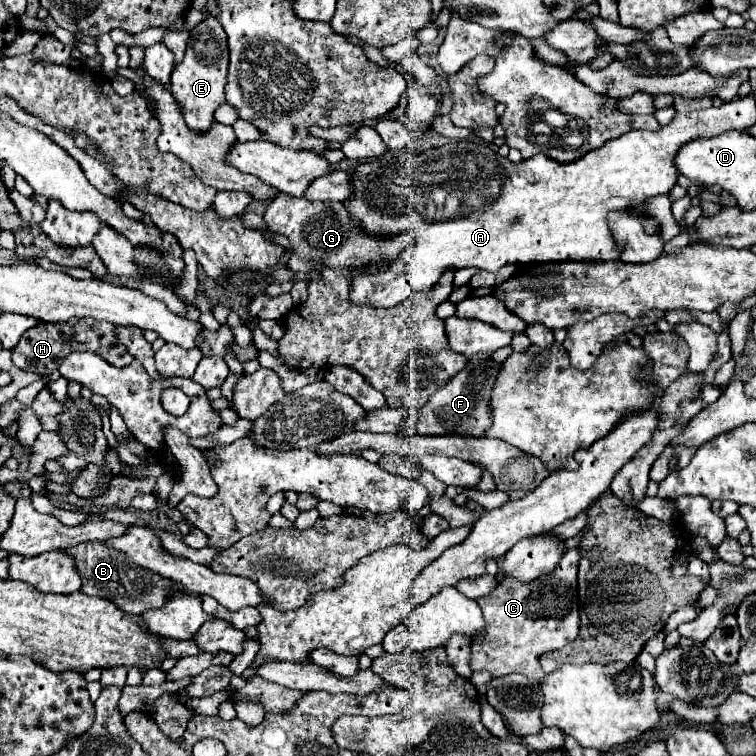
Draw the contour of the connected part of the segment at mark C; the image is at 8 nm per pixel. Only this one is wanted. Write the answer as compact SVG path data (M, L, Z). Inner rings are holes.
M574 548L562 556L552 574L538 578L528 586L520 586L508 576L502 578L490 596L478 600L484 612L486 632L472 638L470 668L474 672L486 670L494 678L518 672L528 678L540 680L544 676L540 656L544 652L552 652L570 644L578 636L580 604L576 596L576 572L578 554Z

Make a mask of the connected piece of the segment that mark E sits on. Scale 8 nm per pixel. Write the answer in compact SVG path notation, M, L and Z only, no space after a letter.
M206 14L204 22L192 28L188 48L184 52L182 62L178 62L170 76L170 90L176 98L176 102L182 108L184 120L188 126L196 132L208 130L208 126L214 120L214 110L226 100L224 98L224 84L226 84L226 72L228 72L228 42L226 32L222 24Z

